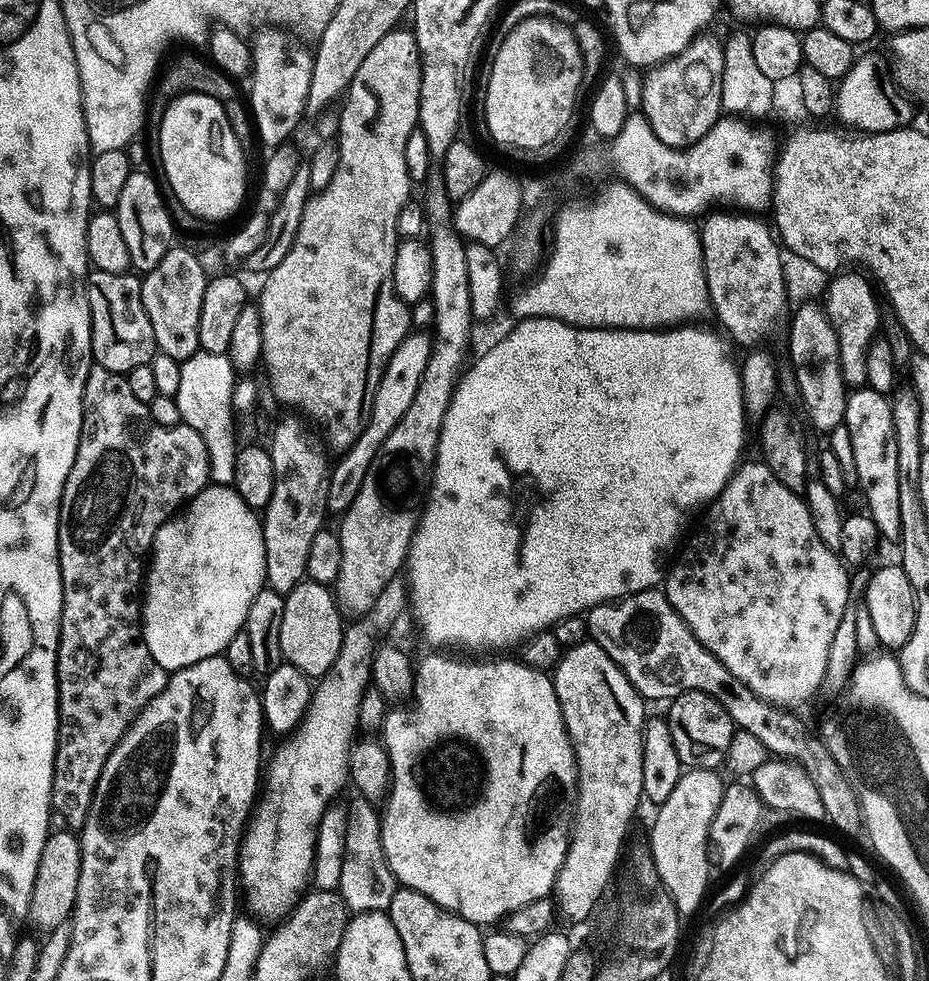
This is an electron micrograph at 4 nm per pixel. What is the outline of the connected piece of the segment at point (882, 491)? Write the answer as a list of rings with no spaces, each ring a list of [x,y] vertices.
[[[860,386],[848,393],[843,424],[850,430],[856,463],[856,484],[864,491],[864,500],[868,503],[867,515],[871,516],[884,540],[886,538],[896,542],[902,535],[902,510],[898,510],[898,447],[891,412],[892,401],[885,393]]]

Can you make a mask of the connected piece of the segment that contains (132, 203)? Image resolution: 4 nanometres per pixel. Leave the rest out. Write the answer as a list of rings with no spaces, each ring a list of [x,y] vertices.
[[[133,170],[130,178],[126,178],[126,187],[122,189],[122,198],[118,198],[115,206],[115,214],[118,218],[118,226],[122,226],[122,235],[126,247],[130,250],[130,262],[137,273],[143,274],[154,270],[158,262],[173,247],[172,228],[174,221],[169,205],[164,205],[160,197],[160,188],[152,176],[147,176],[147,171]]]

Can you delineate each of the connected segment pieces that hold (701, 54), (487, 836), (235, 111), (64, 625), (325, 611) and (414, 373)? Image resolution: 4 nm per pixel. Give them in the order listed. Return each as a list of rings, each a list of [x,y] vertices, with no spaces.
[[[708,34],[701,35],[692,41],[686,50],[672,56],[663,64],[653,67],[644,80],[644,93],[640,100],[644,103],[643,116],[650,122],[654,134],[668,148],[688,148],[698,142],[714,127],[722,116],[722,62],[724,49],[721,41],[711,40]]]
[[[428,656],[415,669],[415,694],[416,701],[413,702],[412,708],[394,709],[393,707],[384,713],[382,721],[382,729],[384,728],[382,743],[388,750],[388,766],[390,769],[390,787],[386,799],[382,804],[382,815],[380,817],[380,837],[382,838],[382,846],[384,847],[384,857],[390,866],[390,870],[403,887],[414,890],[426,898],[430,898],[438,907],[445,908],[447,912],[455,912],[463,920],[468,920],[471,924],[477,926],[492,924],[495,920],[500,919],[500,921],[503,921],[505,918],[511,916],[512,913],[517,912],[518,909],[525,908],[526,905],[534,902],[538,898],[548,896],[555,889],[556,879],[562,870],[562,864],[568,854],[568,844],[572,841],[572,828],[576,818],[576,755],[574,754],[572,743],[568,737],[568,731],[564,725],[560,703],[552,685],[552,677],[547,671],[532,668],[529,664],[523,663],[516,658],[513,658],[513,660],[451,660],[448,656]]]
[[[188,52],[185,56],[176,56],[169,64],[167,61],[163,65],[162,71],[155,81],[150,103],[146,108],[147,123],[152,126],[159,125],[160,119],[164,117],[164,109],[167,108],[168,102],[173,96],[186,92],[206,92],[215,96],[224,105],[234,134],[240,139],[241,145],[248,146],[248,143],[254,140],[254,121],[250,115],[249,105],[245,101],[244,104],[240,101],[240,92],[236,89],[237,81],[225,74],[221,68],[216,67],[211,59],[201,56],[195,56],[194,53]]]
[[[93,363],[84,387],[80,441],[74,466],[62,490],[58,522],[64,601],[60,615],[60,645],[56,651],[60,725],[56,731],[52,811],[68,823],[65,825],[69,829],[83,828],[106,758],[120,747],[120,740],[144,707],[168,685],[169,673],[154,662],[154,654],[150,654],[150,646],[144,641],[142,581],[146,576],[146,557],[152,551],[160,527],[209,483],[208,454],[201,434],[183,422],[172,428],[158,426],[148,405],[138,402],[138,397],[130,391],[127,375]]]
[[[310,579],[299,582],[294,590],[285,595],[279,634],[281,657],[309,678],[322,678],[340,653],[344,621],[337,607],[333,591],[327,585]]]
[[[412,330],[394,350],[394,354],[384,367],[382,378],[374,390],[374,402],[368,415],[368,421],[360,429],[360,437],[352,443],[350,448],[343,449],[340,461],[331,465],[332,476],[328,480],[326,490],[326,506],[329,513],[343,514],[358,498],[358,490],[362,490],[362,482],[386,438],[402,422],[402,414],[410,410],[410,402],[414,402],[414,394],[418,394],[418,382],[422,382],[422,374],[426,370],[426,362],[432,353],[433,337],[424,330]]]

